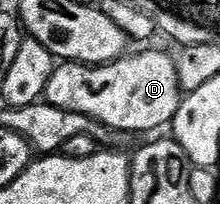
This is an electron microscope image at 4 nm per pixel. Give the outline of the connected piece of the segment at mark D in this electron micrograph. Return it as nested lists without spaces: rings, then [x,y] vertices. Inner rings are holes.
[[[135,52],[124,54],[118,60],[111,60],[108,64],[81,64],[78,62],[63,62],[56,67],[55,72],[49,78],[47,90],[45,93],[46,103],[57,106],[61,110],[69,110],[77,114],[85,114],[89,119],[98,121],[99,124],[104,124],[112,132],[155,132],[158,128],[163,128],[172,123],[177,114],[177,110],[181,105],[181,89],[179,86],[179,69],[177,60],[174,55],[166,56],[163,52]]]

